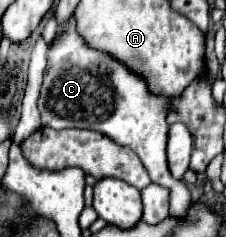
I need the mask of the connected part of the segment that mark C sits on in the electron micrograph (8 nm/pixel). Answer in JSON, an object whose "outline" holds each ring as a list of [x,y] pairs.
{"outline":[[[69,17],[59,27],[53,45],[47,51],[47,71],[41,83],[37,107],[43,127],[93,129],[109,135],[115,143],[131,147],[149,171],[149,179],[169,189],[171,217],[185,219],[193,205],[191,191],[183,181],[175,179],[167,167],[169,99],[173,97],[153,93],[141,75],[125,67],[109,53],[91,49],[77,33],[75,17]]]}

